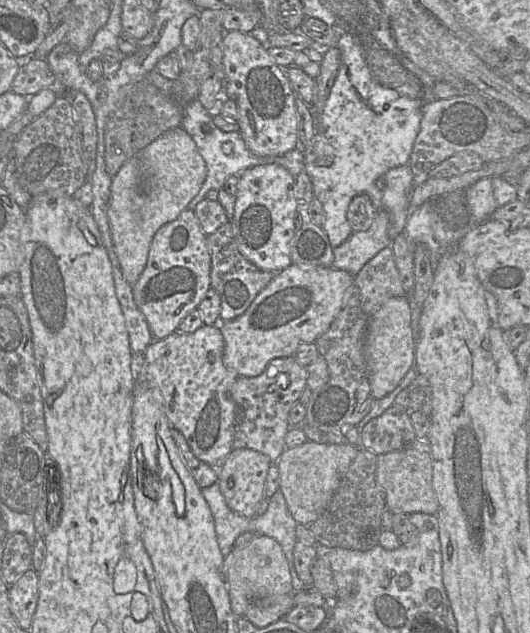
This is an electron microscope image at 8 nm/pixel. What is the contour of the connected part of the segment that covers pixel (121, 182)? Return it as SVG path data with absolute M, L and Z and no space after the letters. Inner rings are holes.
M177 127L163 133L157 140L144 148L137 158L127 161L113 177L107 216L114 251L118 258L122 274L129 284L134 285L142 274L146 266L152 239L157 230L164 224L175 220L183 210L188 208L190 202L200 191L206 179L206 174L206 163L199 153L195 141L186 130L182 127ZM139 162L147 165L154 180L153 189L144 199L141 199L137 195L140 178L138 169Z

